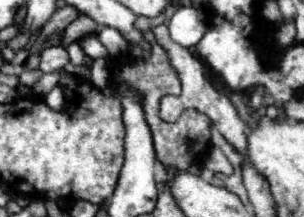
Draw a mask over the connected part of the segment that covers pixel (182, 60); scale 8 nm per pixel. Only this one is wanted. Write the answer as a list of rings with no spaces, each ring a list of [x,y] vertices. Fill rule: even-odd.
[[[156,26],[156,28],[152,28],[152,32],[154,32],[154,36],[156,36],[156,42],[166,50],[166,54],[168,54],[168,58],[170,58],[170,64],[172,64],[172,68],[176,70],[180,82],[182,82],[182,94],[179,96],[164,96],[162,106],[160,106],[160,118],[166,120],[166,122],[174,122],[184,110],[194,108],[194,110],[206,114],[206,116],[212,120],[212,124],[218,128],[218,132],[220,132],[240,154],[246,156],[248,124],[246,124],[246,120],[238,114],[236,106],[230,102],[228,94],[220,88],[220,84],[218,84],[218,82],[216,82],[216,84],[210,82],[210,70],[208,70],[196,56],[192,56],[190,50],[186,50],[186,48],[180,46],[180,44],[176,44],[176,42],[170,38],[168,28]]]

